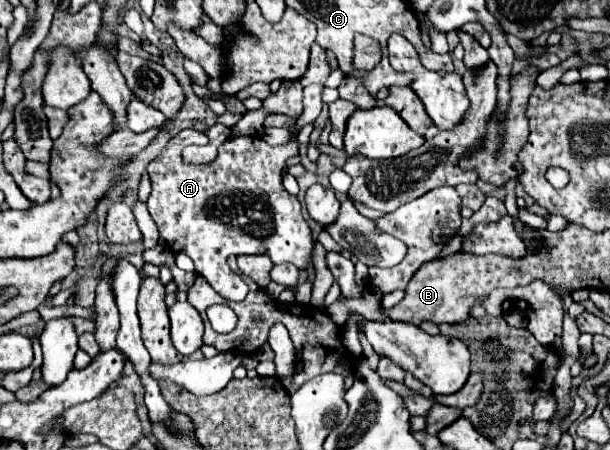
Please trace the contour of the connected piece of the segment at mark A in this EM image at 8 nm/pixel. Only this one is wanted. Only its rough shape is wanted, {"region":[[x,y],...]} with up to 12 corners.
{"region":[[177,134],[147,166],[169,248],[227,300],[229,254],[313,268],[283,188],[297,142],[241,136],[213,164]]}

